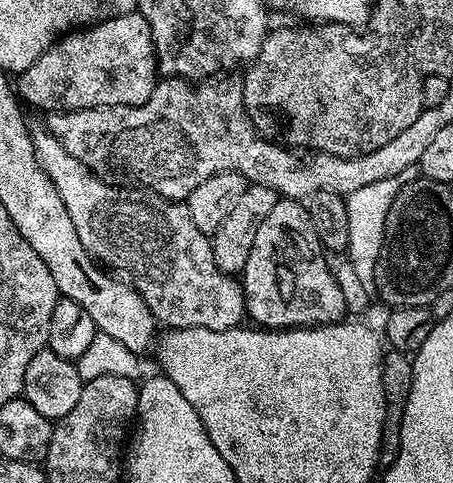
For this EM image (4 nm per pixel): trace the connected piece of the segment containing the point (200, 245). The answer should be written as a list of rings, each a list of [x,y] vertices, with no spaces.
[[[35,128],[32,136],[38,166],[52,179],[56,191],[60,191],[60,199],[64,199],[64,207],[68,207],[68,215],[72,215],[72,224],[80,234],[80,243],[84,243],[95,261],[121,275],[142,294],[144,303],[154,313],[155,322],[162,324],[163,321],[170,329],[208,331],[228,331],[243,324],[247,312],[242,286],[231,274],[221,273],[216,267],[211,238],[192,223],[185,204],[142,191],[123,191],[80,163],[45,128]]]

